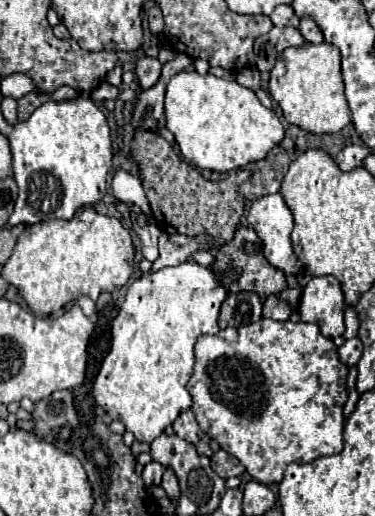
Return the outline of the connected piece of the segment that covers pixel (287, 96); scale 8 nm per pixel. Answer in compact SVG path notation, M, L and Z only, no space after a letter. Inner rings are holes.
M306 42L298 48L286 48L270 72L268 92L280 104L284 118L290 124L296 124L312 134L336 134L344 126L350 124L352 112L350 112L346 96L344 96L344 84L342 84L342 74L340 74L340 50L334 44L328 44L328 42L310 44L310 42Z

